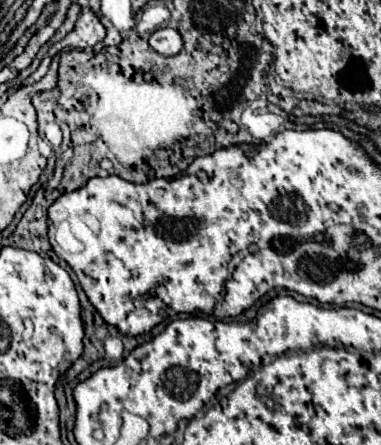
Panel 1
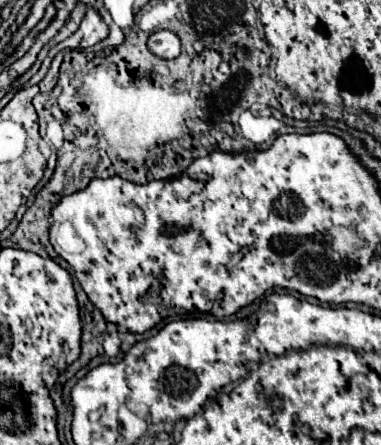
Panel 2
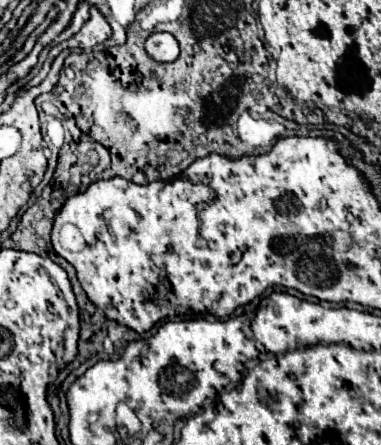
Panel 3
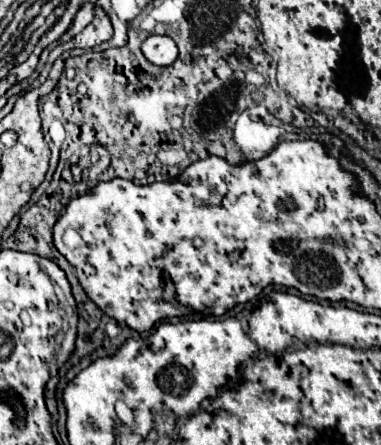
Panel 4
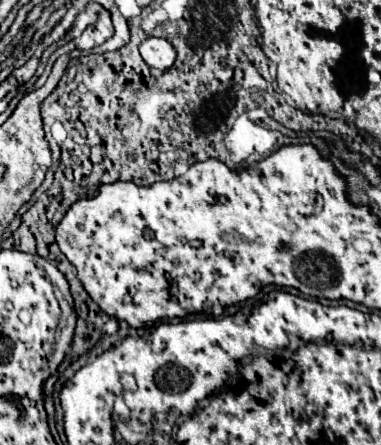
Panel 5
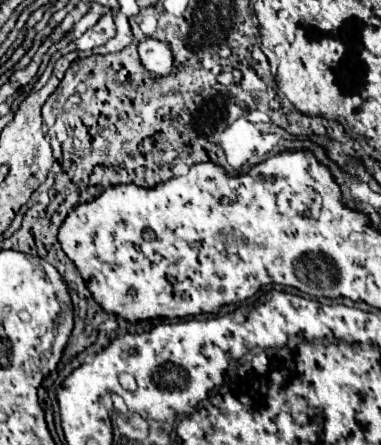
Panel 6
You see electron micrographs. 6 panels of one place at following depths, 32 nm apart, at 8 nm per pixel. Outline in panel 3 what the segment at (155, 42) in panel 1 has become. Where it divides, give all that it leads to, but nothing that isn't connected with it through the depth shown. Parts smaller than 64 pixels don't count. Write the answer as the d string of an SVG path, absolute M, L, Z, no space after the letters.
M158 32L158 34L150 34L148 40L144 42L144 50L146 54L160 62L160 64L166 64L166 62L172 62L178 58L180 54L180 48L178 48L178 42L174 40L172 34L168 32Z

